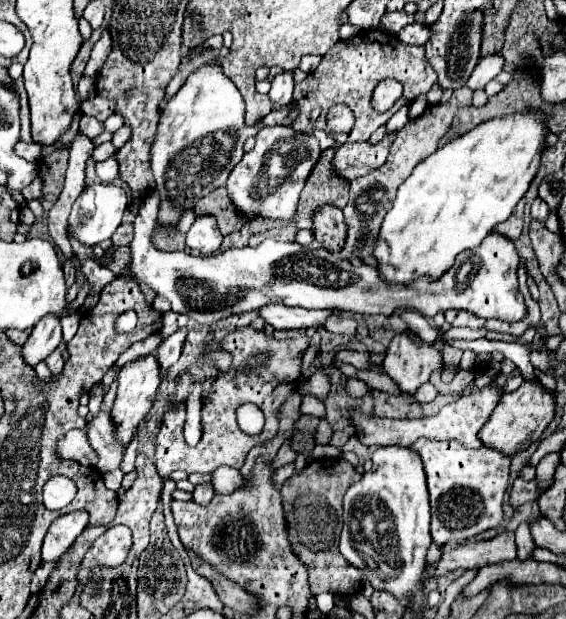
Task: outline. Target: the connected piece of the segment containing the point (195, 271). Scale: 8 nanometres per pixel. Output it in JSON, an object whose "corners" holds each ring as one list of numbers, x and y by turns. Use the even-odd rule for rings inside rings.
{"corners":[[154,190,140,204,134,220,134,240,130,244,132,264,124,280,148,284,156,294,170,300,172,310,186,314,200,324,212,324,232,314,258,310,268,302,282,302,300,308,328,308,348,310,358,314,390,316,398,308,418,310,432,318,446,310,466,310,478,318,518,322,528,314,528,306,518,290,516,270,520,264,514,242,504,236,490,234,472,250,456,256,454,266,436,282,418,278,408,286,386,284,374,266,352,266,338,254,312,244,300,246,296,242,264,240,256,248,230,248,214,256,192,256,186,252,160,252,152,246,151,235,158,215,158,192]]}

